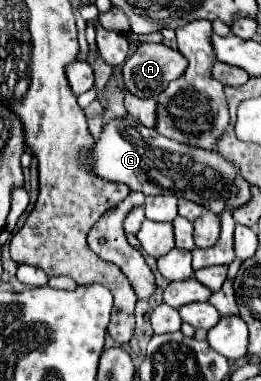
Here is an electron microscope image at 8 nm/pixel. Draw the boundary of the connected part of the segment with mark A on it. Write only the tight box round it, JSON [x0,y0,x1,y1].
[122,44,188,98]

